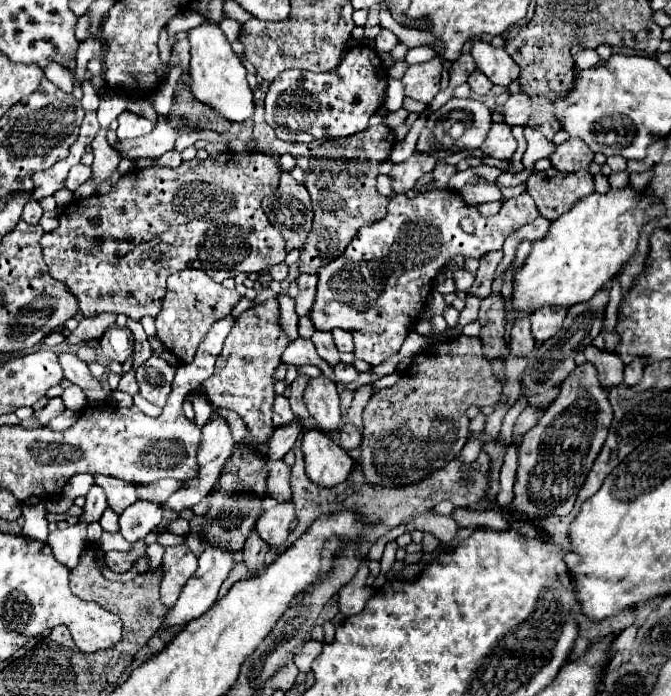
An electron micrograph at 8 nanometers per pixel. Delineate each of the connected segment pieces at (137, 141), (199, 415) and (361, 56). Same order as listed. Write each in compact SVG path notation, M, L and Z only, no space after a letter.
M161 119L155 129L149 135L135 137L135 139L121 139L119 145L115 145L117 151L121 151L129 159L139 159L139 157L161 157L163 153L171 151L175 147L177 137L181 131L189 133L201 133L201 127L195 127L193 123L185 123L179 127L167 125L165 119Z
M200 399L199 402L193 404L195 412L195 424L202 427L211 415L211 404L205 399Z
M369 45L351 47L335 71L309 73L285 71L269 85L265 97L265 121L283 141L311 143L317 139L347 137L367 127L369 117L383 107L387 89L387 67Z

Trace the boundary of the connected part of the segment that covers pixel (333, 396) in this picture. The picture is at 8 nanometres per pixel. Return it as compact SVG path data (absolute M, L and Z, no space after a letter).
M315 377L309 381L303 399L309 415L317 421L317 425L323 431L335 433L337 427L341 425L337 385L327 377Z

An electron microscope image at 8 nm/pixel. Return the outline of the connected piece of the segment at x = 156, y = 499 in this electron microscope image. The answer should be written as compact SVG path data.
M161 479L155 481L151 485L139 485L139 497L147 499L151 503L159 503L163 505L167 501L167 497L175 491L179 491L183 487L183 481L175 481L175 479Z

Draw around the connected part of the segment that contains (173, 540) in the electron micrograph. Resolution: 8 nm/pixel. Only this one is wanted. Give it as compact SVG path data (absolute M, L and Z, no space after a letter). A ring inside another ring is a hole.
M162 533L158 538L158 543L163 546L182 545L186 543L186 535L175 535L171 533Z

